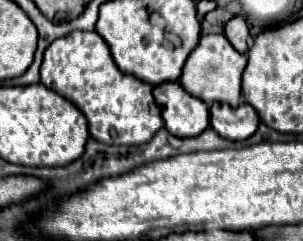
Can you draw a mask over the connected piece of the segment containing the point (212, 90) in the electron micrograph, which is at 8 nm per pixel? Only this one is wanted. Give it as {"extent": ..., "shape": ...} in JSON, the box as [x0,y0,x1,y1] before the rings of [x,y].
{"extent":[178,35,246,107],"shape":[[[204,35],[200,37],[194,51],[188,55],[178,83],[190,93],[202,99],[206,105],[226,103],[230,107],[240,105],[240,81],[246,67],[246,55],[238,53],[224,35]]]}

